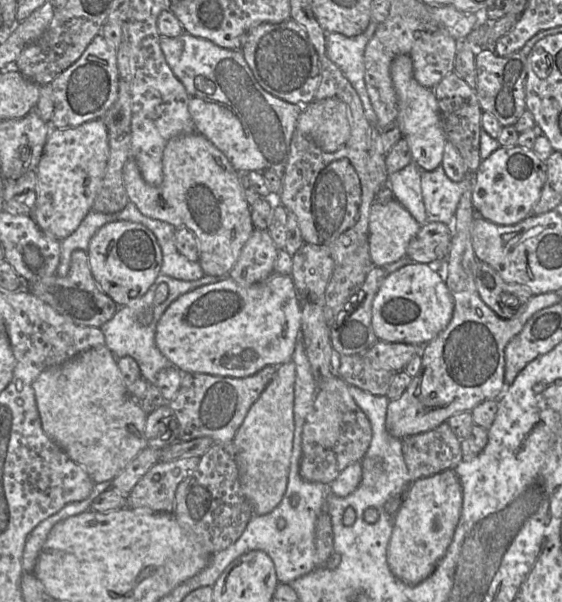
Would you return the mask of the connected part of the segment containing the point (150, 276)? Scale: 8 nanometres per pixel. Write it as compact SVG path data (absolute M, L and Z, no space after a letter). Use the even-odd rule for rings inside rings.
M114 221L105 224L91 238L86 252L94 280L118 307L142 297L160 274L160 246L154 234L138 223Z

